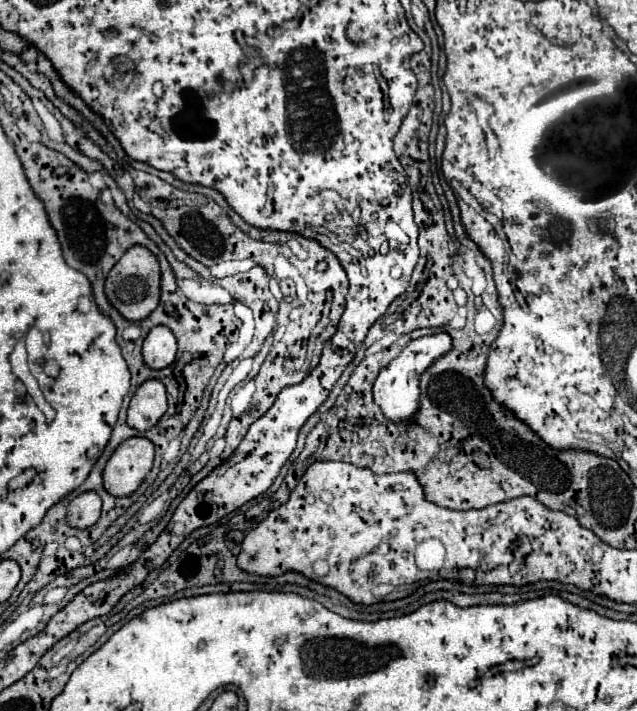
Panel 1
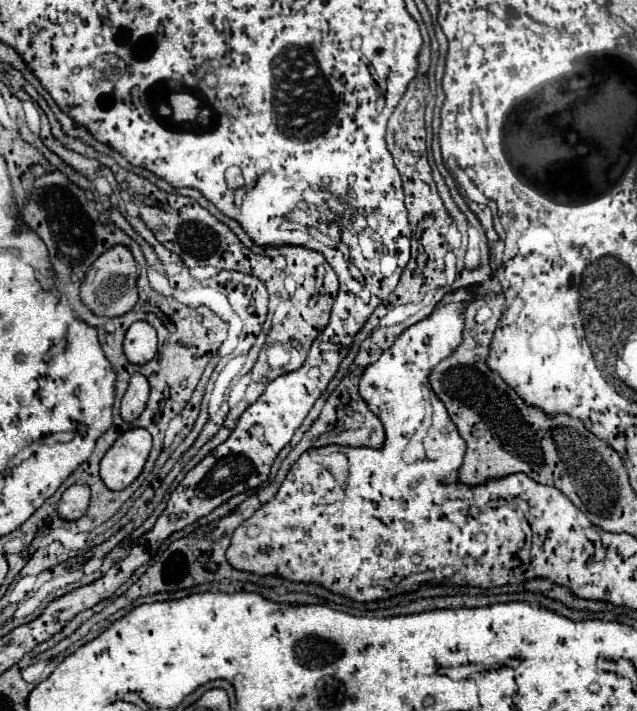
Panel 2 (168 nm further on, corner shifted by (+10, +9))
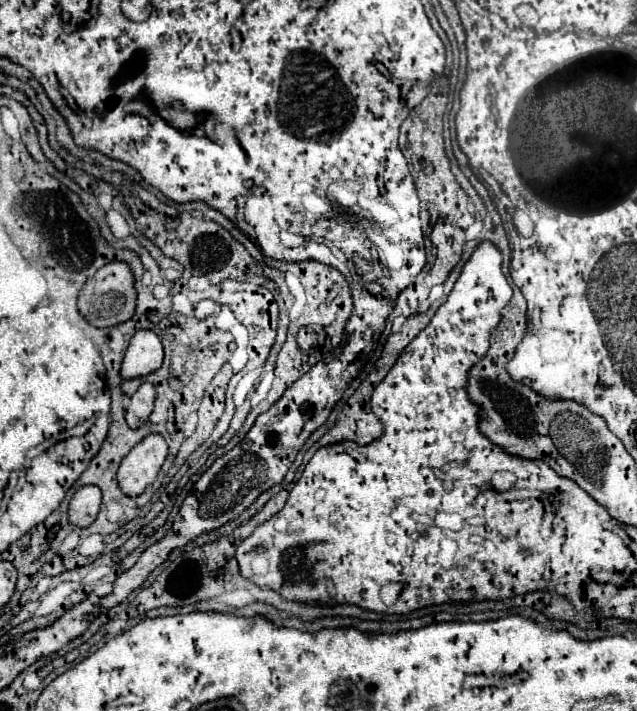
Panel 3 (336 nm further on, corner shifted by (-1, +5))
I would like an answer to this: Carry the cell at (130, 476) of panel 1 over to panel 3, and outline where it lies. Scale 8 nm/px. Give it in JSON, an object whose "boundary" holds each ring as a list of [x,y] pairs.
{"boundary":[[[148,435],[144,437],[120,463],[118,469],[118,483],[120,489],[130,495],[138,497],[144,489],[158,477],[164,461],[168,455],[168,445],[162,435]]]}

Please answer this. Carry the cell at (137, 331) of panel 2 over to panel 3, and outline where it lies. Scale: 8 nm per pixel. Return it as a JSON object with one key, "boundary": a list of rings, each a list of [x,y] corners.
{"boundary":[[[136,331],[126,349],[120,375],[124,379],[144,377],[160,369],[162,359],[164,359],[164,349],[158,335],[152,331]]]}

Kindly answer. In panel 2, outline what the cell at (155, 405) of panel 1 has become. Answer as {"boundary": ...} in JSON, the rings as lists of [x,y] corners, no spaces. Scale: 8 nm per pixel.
{"boundary":[[[135,373],[129,381],[129,387],[121,399],[121,417],[123,421],[137,419],[149,401],[149,381],[145,375]]]}

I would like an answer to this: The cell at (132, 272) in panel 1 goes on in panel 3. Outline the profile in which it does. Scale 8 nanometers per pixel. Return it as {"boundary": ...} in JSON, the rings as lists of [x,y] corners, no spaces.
{"boundary":[[[112,261],[104,267],[100,267],[82,287],[78,295],[78,311],[84,315],[84,319],[94,327],[114,327],[118,323],[128,321],[134,315],[136,307],[136,291],[134,291],[134,275],[126,263]]]}

